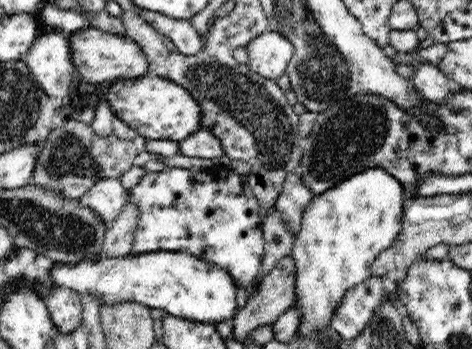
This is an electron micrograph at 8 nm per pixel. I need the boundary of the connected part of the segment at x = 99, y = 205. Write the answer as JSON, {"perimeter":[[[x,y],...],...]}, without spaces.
{"perimeter":[[[104,179],[97,180],[96,185],[87,195],[83,198],[82,203],[89,207],[92,211],[97,213],[97,216],[105,223],[107,228],[109,223],[114,221],[115,217],[118,217],[118,213],[123,210],[123,207],[129,202],[129,193],[122,185],[118,179]]]}

